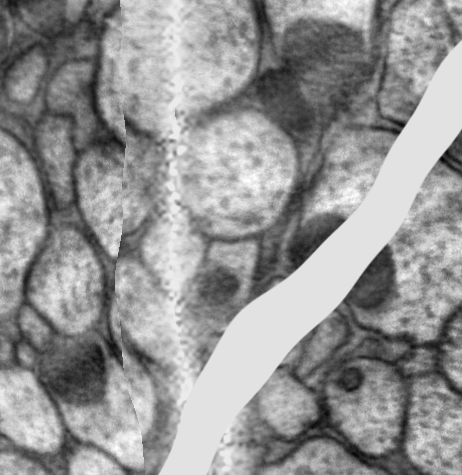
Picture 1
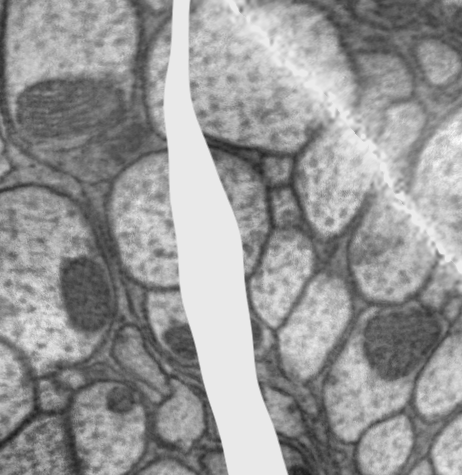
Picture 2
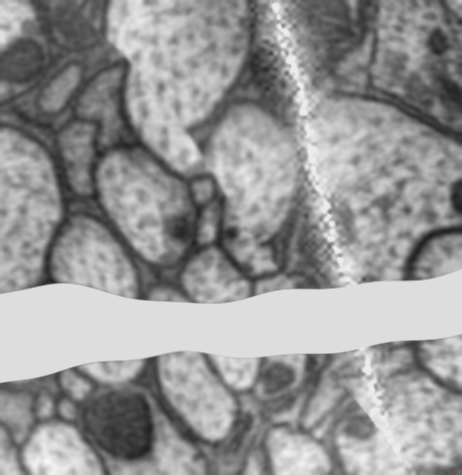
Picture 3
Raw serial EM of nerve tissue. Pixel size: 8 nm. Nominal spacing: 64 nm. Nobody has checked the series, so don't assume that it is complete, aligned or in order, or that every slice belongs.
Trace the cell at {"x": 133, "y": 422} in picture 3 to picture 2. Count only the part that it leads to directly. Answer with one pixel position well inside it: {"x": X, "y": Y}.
{"x": 373, "y": 377}

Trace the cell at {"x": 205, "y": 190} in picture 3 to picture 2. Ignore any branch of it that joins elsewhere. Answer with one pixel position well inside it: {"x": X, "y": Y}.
{"x": 277, "y": 172}

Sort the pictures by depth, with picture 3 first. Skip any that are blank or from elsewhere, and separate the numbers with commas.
3, 1, 2

